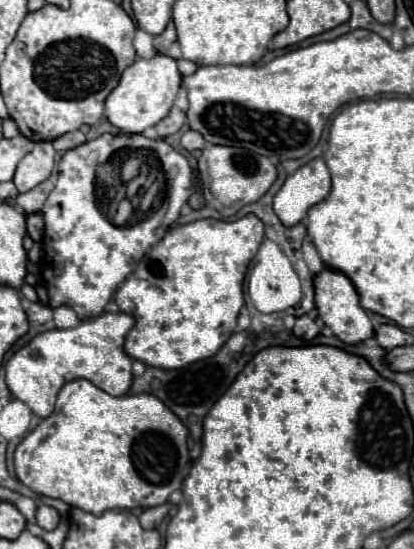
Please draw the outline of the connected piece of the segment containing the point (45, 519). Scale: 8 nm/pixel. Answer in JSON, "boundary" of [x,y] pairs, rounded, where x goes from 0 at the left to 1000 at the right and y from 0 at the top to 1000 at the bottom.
{"boundary":[[[94,920],[85,942],[89,942],[89,956],[109,967],[123,967],[143,956],[143,934],[138,934],[138,927],[128,927],[118,920]]]}

